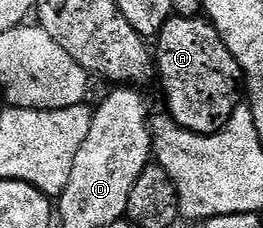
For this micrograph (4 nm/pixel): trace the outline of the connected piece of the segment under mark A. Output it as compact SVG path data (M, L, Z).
M171 16L157 34L156 74L162 77L166 106L171 118L188 132L215 134L228 124L232 112L240 105L244 94L242 69L228 52L216 28L205 17L179 18Z

